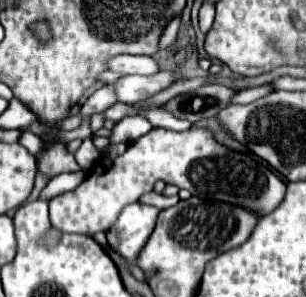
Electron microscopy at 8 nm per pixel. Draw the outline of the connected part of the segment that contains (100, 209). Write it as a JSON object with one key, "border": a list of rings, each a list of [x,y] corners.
{"border":[[[191,127],[181,133],[151,129],[129,145],[123,155],[113,157],[111,165],[109,157],[101,157],[77,189],[53,197],[49,201],[51,225],[59,231],[81,235],[107,231],[123,207],[135,203],[143,193],[153,191],[153,185],[159,179],[203,199],[243,205],[243,209],[251,209],[259,217],[275,211],[285,197],[285,183],[265,163],[253,161],[251,157],[243,157],[215,143],[211,131],[199,127]]]}

